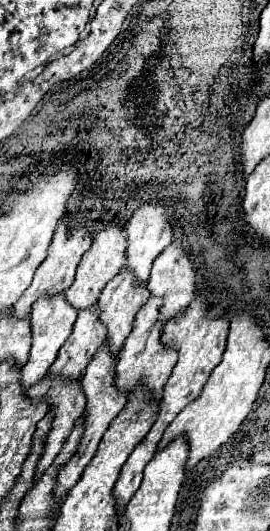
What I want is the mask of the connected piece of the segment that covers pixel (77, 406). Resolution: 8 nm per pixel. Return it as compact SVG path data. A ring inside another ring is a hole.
M43 376L37 386L31 386L31 390L27 390L27 394L35 400L49 400L51 412L55 412L53 430L47 436L45 452L37 464L37 482L43 472L53 464L75 420L83 414L83 390L79 390L79 382L47 382L47 376Z

